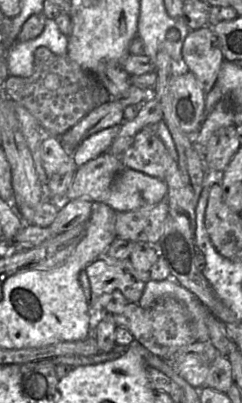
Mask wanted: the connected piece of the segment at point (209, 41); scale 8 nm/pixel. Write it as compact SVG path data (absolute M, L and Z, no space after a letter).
M211 25L189 32L183 43L182 56L188 70L197 77L204 91L209 93L215 87L225 61Z

